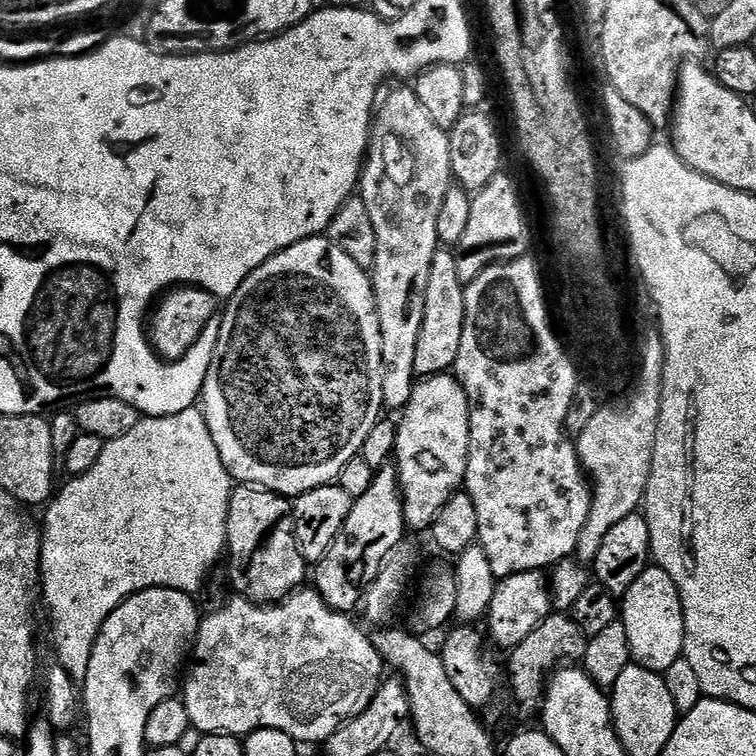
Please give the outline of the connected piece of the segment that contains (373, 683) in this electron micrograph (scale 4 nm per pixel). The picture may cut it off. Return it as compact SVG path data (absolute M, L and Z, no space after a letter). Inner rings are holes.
M297 590L291 596L287 596L285 600L266 605L255 604L252 600L245 600L243 598L232 598L229 604L222 605L217 612L212 612L209 616L207 613L201 619L200 629L196 635L196 643L194 645L194 660L196 656L196 665L193 668L191 665L187 669L186 679L182 684L182 692L184 688L182 699L188 711L189 725L198 729L203 734L210 736L222 735L235 736L237 738L246 738L251 732L256 732L260 728L273 728L274 730L282 730L286 734L290 734L293 740L299 742L301 745L323 745L324 741L332 737L333 732L336 731L338 727L337 722L351 720L353 716L362 714L362 710L366 710L366 706L370 706L370 702L374 702L374 696L378 694L380 685L386 676L385 662L380 657L380 652L377 648L372 645L369 633L364 633L351 620L352 618L351 615L335 612L320 597L320 593L315 590Z

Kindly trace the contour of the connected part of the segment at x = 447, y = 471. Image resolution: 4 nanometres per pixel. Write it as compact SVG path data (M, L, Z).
M452 374L430 376L419 381L408 405L403 409L404 421L399 421L396 429L396 461L394 467L398 473L400 490L404 502L404 522L409 529L431 529L436 515L446 506L446 502L455 492L461 491L464 475L468 469L468 447L470 446L470 414L468 394L460 387L460 381Z

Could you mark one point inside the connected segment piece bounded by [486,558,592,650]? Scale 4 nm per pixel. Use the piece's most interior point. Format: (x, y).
(521, 602)

